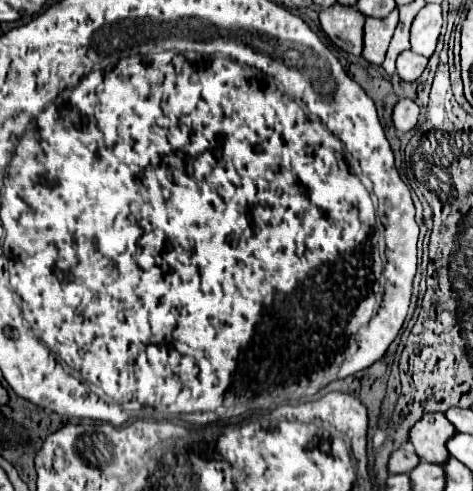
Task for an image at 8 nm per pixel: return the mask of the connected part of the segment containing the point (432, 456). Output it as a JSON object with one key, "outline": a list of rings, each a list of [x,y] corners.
{"outline":[[[443,412],[425,414],[413,428],[411,428],[411,444],[415,446],[417,454],[433,464],[447,462],[447,440],[455,436],[455,426],[445,418]]]}

